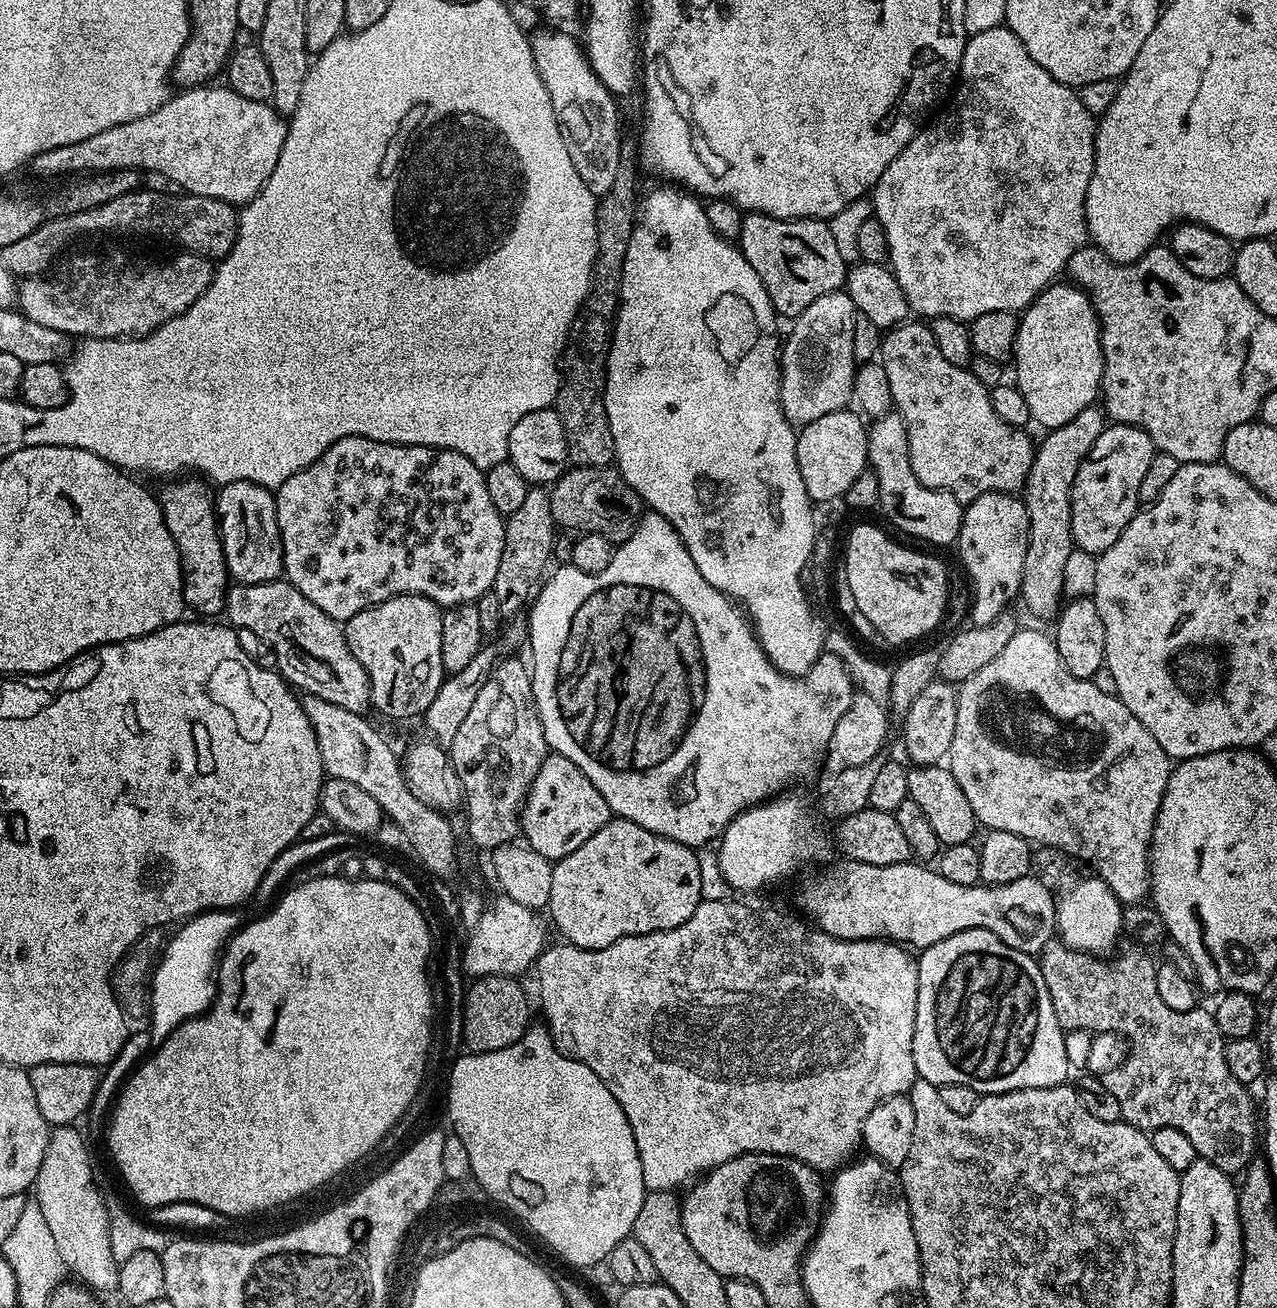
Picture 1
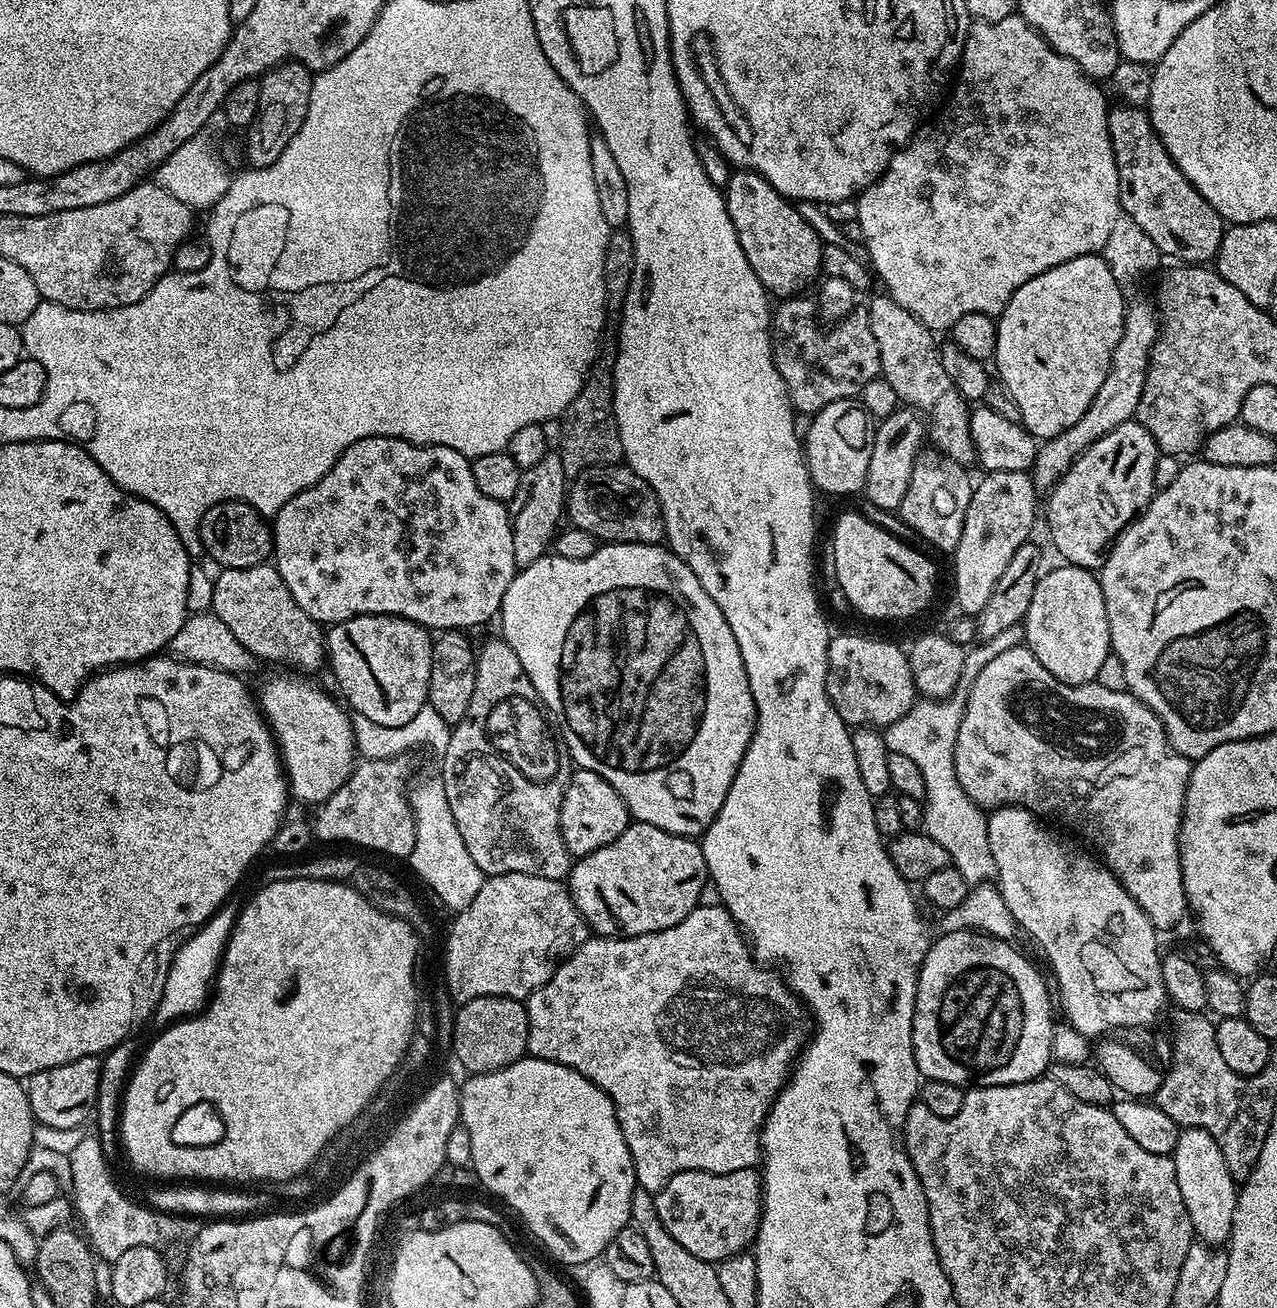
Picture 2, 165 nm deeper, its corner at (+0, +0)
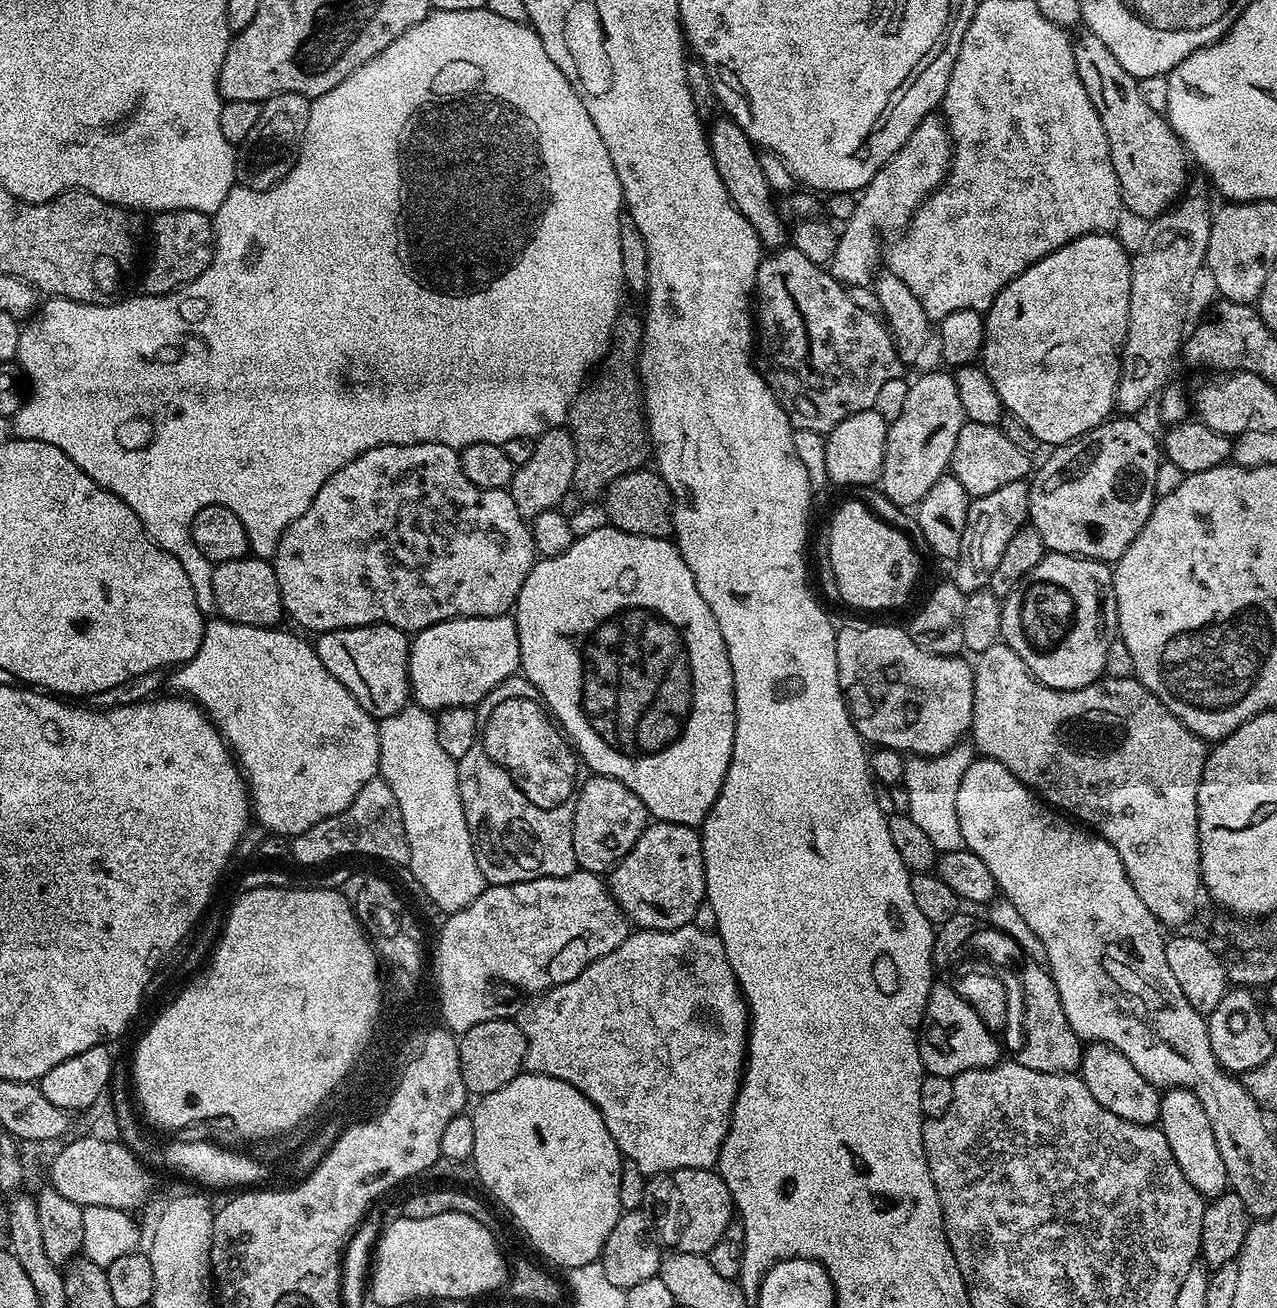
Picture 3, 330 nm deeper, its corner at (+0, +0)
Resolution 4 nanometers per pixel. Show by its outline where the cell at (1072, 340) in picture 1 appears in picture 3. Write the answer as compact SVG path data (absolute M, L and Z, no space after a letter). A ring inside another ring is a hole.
M1093 234L1091 236L1079 236L1071 240L1066 246L1054 250L1046 258L1030 265L1025 272L1018 274L1004 289L994 298L989 306L984 321L984 350L982 353L982 367L984 373L994 382L994 390L998 390L998 398L1002 398L1005 409L1011 415L1017 416L1028 427L1030 434L1041 445L1059 446L1069 444L1080 436L1103 424L1113 415L1116 403L1116 387L1120 377L1120 351L1124 348L1124 339L1128 329L1128 315L1130 314L1130 278L1132 277L1132 261L1130 253L1124 249L1115 235Z

